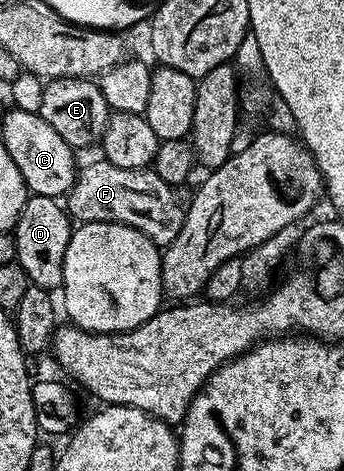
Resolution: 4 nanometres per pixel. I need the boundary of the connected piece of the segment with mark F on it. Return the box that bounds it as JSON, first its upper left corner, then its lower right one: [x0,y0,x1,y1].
[66,161,184,247]

